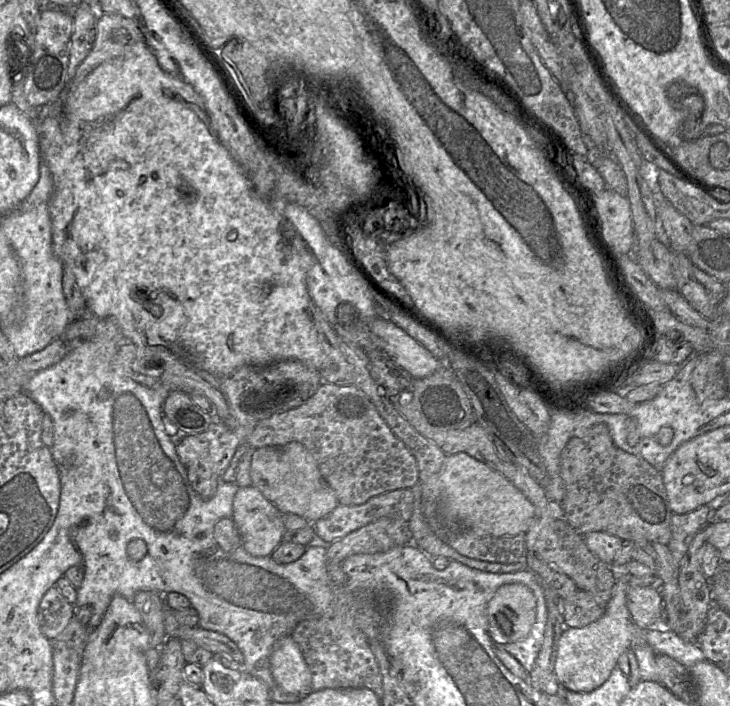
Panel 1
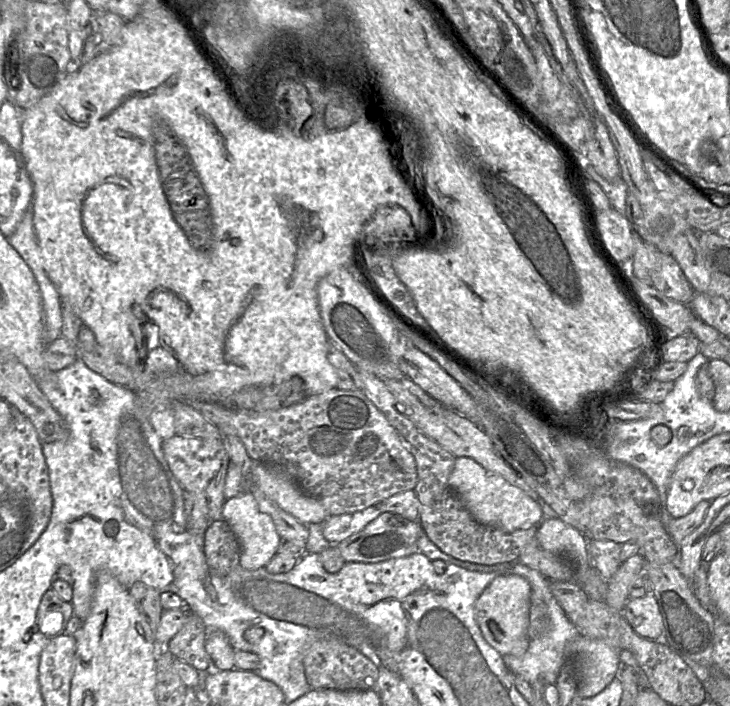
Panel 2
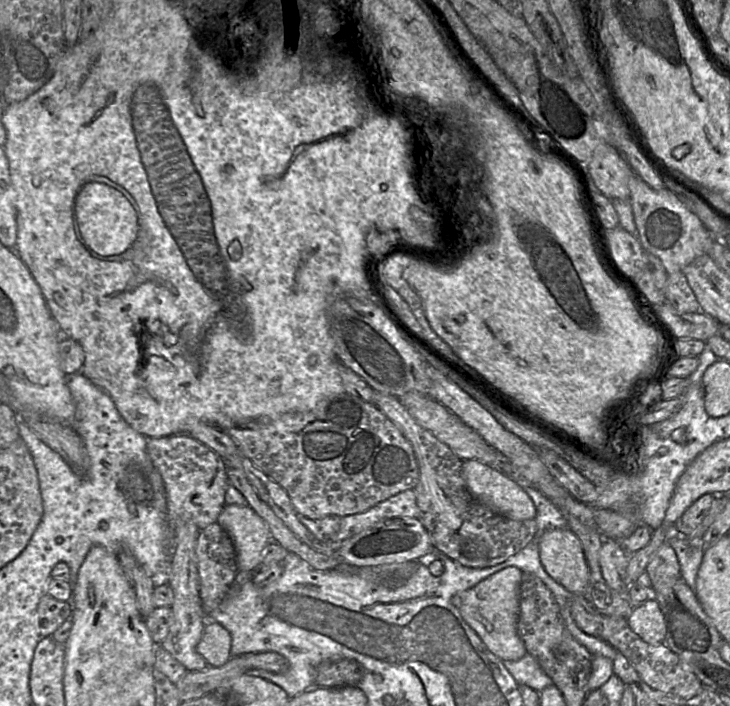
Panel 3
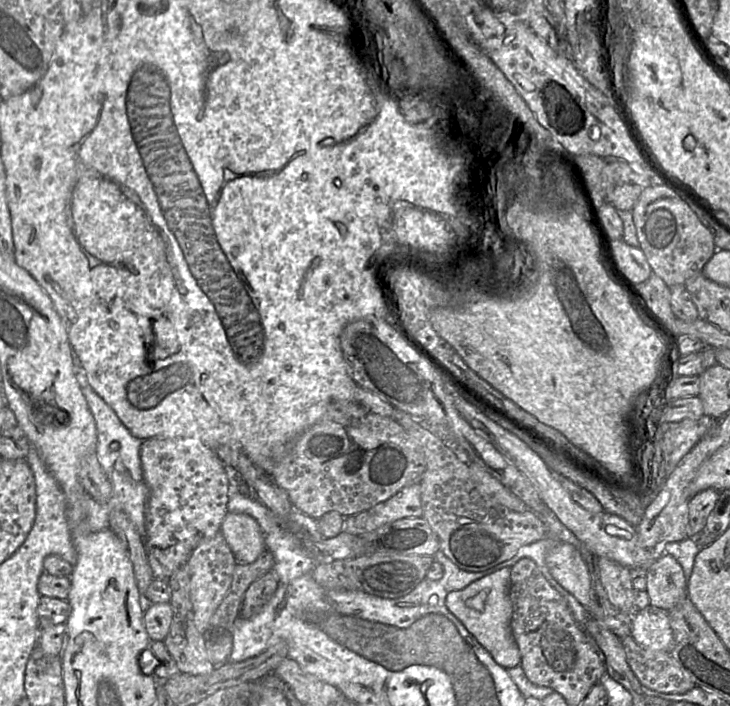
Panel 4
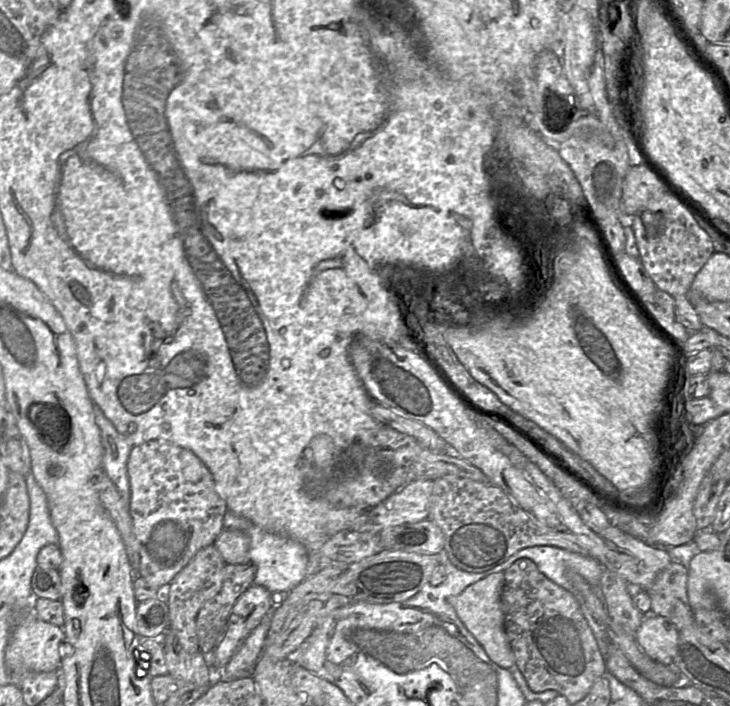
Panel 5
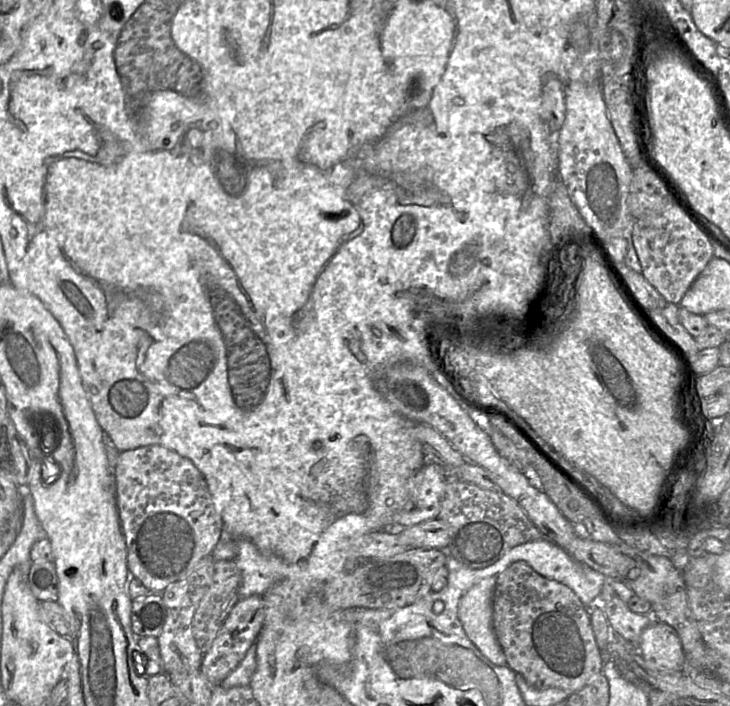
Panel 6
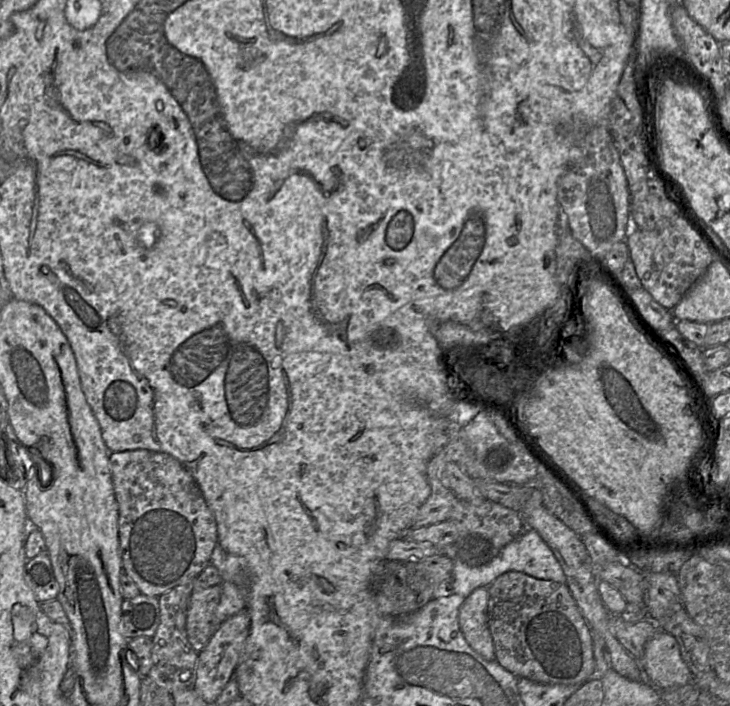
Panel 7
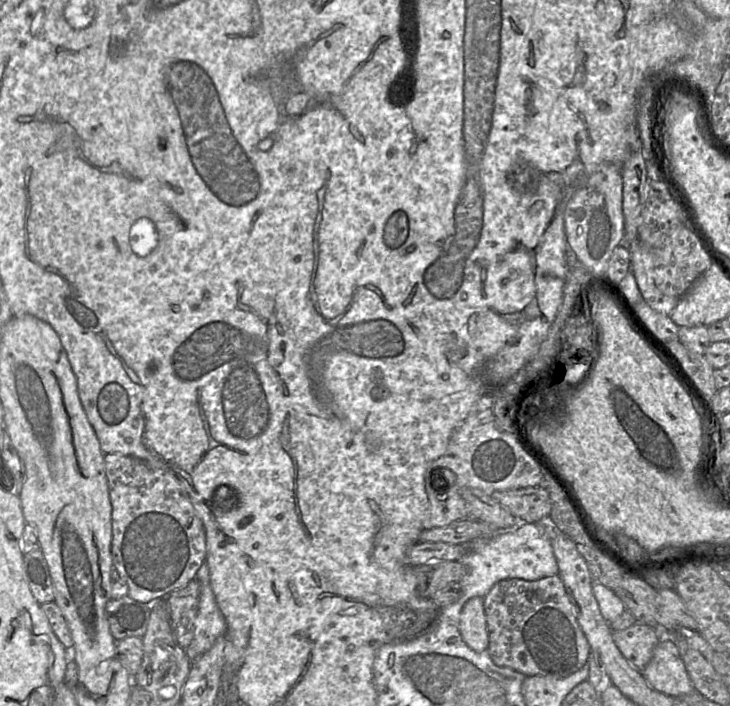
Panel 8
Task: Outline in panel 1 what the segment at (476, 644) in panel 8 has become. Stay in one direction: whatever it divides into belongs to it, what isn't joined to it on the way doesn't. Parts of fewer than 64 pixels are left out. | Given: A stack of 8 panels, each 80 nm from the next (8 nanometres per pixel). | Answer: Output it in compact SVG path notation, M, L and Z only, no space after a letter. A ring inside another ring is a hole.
M520 583L500 586L488 602L489 635L496 646L526 638L535 622L536 599Z

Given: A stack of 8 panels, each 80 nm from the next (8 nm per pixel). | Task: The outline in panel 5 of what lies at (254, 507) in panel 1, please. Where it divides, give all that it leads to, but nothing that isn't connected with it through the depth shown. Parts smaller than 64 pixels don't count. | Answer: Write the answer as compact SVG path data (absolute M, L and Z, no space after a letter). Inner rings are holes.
M223 528L214 542L227 564L248 564L250 538L241 530Z

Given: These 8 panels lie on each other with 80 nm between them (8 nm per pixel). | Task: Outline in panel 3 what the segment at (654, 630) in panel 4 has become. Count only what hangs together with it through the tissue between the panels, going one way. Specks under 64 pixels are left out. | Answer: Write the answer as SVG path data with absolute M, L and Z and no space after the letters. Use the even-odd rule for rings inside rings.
M655 598L634 606L627 622L634 633L648 644L665 643L666 623Z

